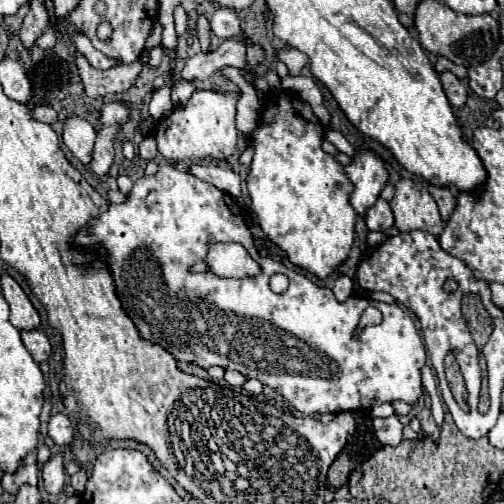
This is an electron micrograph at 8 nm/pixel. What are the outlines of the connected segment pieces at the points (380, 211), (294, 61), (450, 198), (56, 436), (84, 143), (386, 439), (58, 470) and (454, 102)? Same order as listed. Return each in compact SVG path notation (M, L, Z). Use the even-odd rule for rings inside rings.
M379 198L379 200L367 210L367 214L365 214L365 224L367 224L369 230L381 230L381 232L385 232L385 230L389 230L389 228L393 226L393 212L391 212L389 204L387 204L383 198Z
M283 48L283 50L279 50L277 52L277 60L285 62L291 72L301 72L301 68L309 62L309 58L303 52L295 50L295 48Z
M427 184L427 190L435 198L435 202L439 206L439 212L441 212L441 218L447 220L449 214L453 212L453 206L455 206L453 190L449 186L433 186L433 184Z
M55 414L49 418L49 438L59 448L69 448L75 442L75 428L67 416Z
M69 116L63 126L63 142L83 164L91 160L91 150L95 142L95 128L79 116Z
M393 414L391 418L374 418L373 428L377 440L383 446L397 446L403 440L403 426L397 414Z
M57 454L55 458L51 458L43 470L43 486L49 494L59 494L65 487L65 470L63 467L63 456Z
M443 70L443 72L439 74L439 80L441 80L441 84L443 84L443 90L445 90L447 100L451 102L451 106L455 106L455 108L463 106L465 100L467 100L467 90L465 90L465 86L461 84L461 80L459 80L453 72L449 72L449 70Z

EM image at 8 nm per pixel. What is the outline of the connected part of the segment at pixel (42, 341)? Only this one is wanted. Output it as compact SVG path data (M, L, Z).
M31 330L31 332L21 332L21 338L23 338L23 344L25 348L31 352L33 360L35 362L45 362L51 354L51 344L47 340L47 336L39 330Z

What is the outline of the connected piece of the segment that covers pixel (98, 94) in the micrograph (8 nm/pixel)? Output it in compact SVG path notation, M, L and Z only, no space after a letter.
M73 52L73 64L77 66L77 72L85 86L85 94L89 98L103 98L105 94L127 92L135 84L139 72L143 70L141 60L135 60L127 66L115 64L109 70L97 70L87 62L87 58L81 52Z

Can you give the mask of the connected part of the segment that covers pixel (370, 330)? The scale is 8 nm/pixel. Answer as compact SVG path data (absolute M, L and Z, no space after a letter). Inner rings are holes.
M169 162L161 164L155 176L143 176L137 180L127 202L111 204L107 212L91 222L91 232L81 230L75 236L75 242L81 246L93 246L99 242L107 248L117 296L141 336L163 346L181 362L195 360L201 368L221 366L237 370L247 378L257 378L277 390L303 414L371 410L373 406L393 400L415 404L423 396L421 368L427 362L427 354L413 318L401 306L355 296L341 304L335 300L331 290L317 286L303 274L297 274L271 258L261 258L235 200L229 196L229 202L225 202L221 190L205 180L193 178L189 172L177 170ZM215 242L239 242L247 246L251 258L261 266L261 274L235 280L207 272L203 258L209 245ZM277 272L289 278L289 288L283 294L275 294L269 288L269 278ZM367 306L379 308L383 322L379 326L365 326L361 336L355 338L353 334Z

